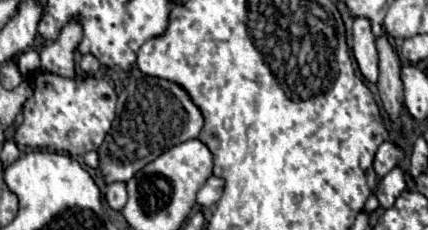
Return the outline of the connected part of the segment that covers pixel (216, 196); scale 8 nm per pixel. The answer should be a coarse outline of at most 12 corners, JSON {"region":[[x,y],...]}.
{"region":[[210,176],[196,200],[200,206],[214,206],[224,190],[224,180]]}

